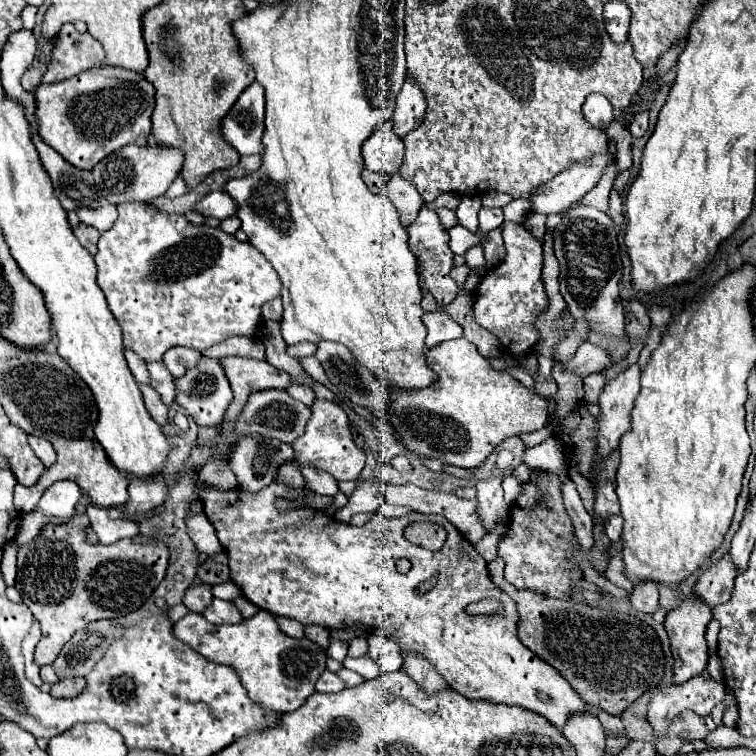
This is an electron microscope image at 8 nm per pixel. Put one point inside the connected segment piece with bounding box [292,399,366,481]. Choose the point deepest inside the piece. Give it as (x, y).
(327, 444)

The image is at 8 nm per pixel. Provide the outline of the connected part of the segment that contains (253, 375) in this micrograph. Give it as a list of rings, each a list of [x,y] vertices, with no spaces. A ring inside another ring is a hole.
[[[224,357],[220,359],[220,365],[234,391],[234,401],[228,407],[220,429],[234,429],[234,423],[240,417],[246,405],[246,397],[250,393],[264,391],[264,389],[288,389],[290,385],[294,385],[294,379],[290,377],[290,373],[272,367],[268,361]]]

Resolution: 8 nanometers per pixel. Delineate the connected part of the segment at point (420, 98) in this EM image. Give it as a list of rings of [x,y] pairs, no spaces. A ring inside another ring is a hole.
[[[406,77],[398,93],[396,109],[392,115],[394,133],[398,137],[404,137],[412,129],[416,129],[424,119],[424,111],[426,111],[426,97],[422,89],[418,87],[416,81],[412,81],[412,77]]]

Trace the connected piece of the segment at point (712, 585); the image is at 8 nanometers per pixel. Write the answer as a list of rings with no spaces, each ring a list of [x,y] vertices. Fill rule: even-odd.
[[[724,555],[720,563],[712,565],[700,575],[694,587],[694,593],[698,599],[702,599],[704,605],[710,605],[710,609],[714,609],[716,605],[722,605],[730,599],[734,577],[736,577],[736,571],[730,563],[730,555]]]

